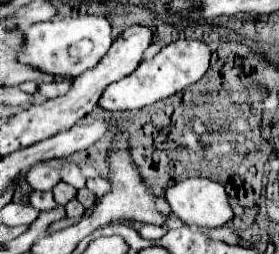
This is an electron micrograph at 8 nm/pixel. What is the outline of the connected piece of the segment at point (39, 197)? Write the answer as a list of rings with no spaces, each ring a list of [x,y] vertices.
[[[33,191],[31,197],[29,197],[29,201],[31,201],[31,205],[33,205],[35,209],[39,209],[39,211],[51,211],[51,209],[59,207],[49,191]]]

